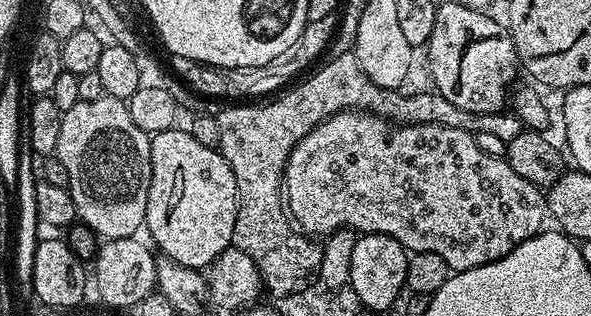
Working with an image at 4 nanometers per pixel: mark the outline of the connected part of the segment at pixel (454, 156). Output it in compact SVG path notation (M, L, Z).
M362 110L333 114L329 119L322 120L313 130L309 130L309 134L305 134L305 138L301 138L301 142L297 146L293 146L283 171L281 192L285 197L286 211L289 213L294 227L300 233L312 238L326 238L339 228L352 228L359 234L369 232L385 234L397 238L397 242L401 242L401 246L406 248L408 253L428 252L445 258L448 269L452 273L464 272L470 268L485 266L489 262L497 262L501 258L505 258L505 254L509 254L517 246L521 246L521 242L525 242L544 231L543 219L546 221L549 216L547 202L540 185L525 182L525 178L521 178L521 174L517 174L517 170L513 170L513 166L509 166L509 162L504 157L485 154L485 150L481 150L481 146L477 146L472 133L440 124L392 126L384 117L375 116L372 112Z

